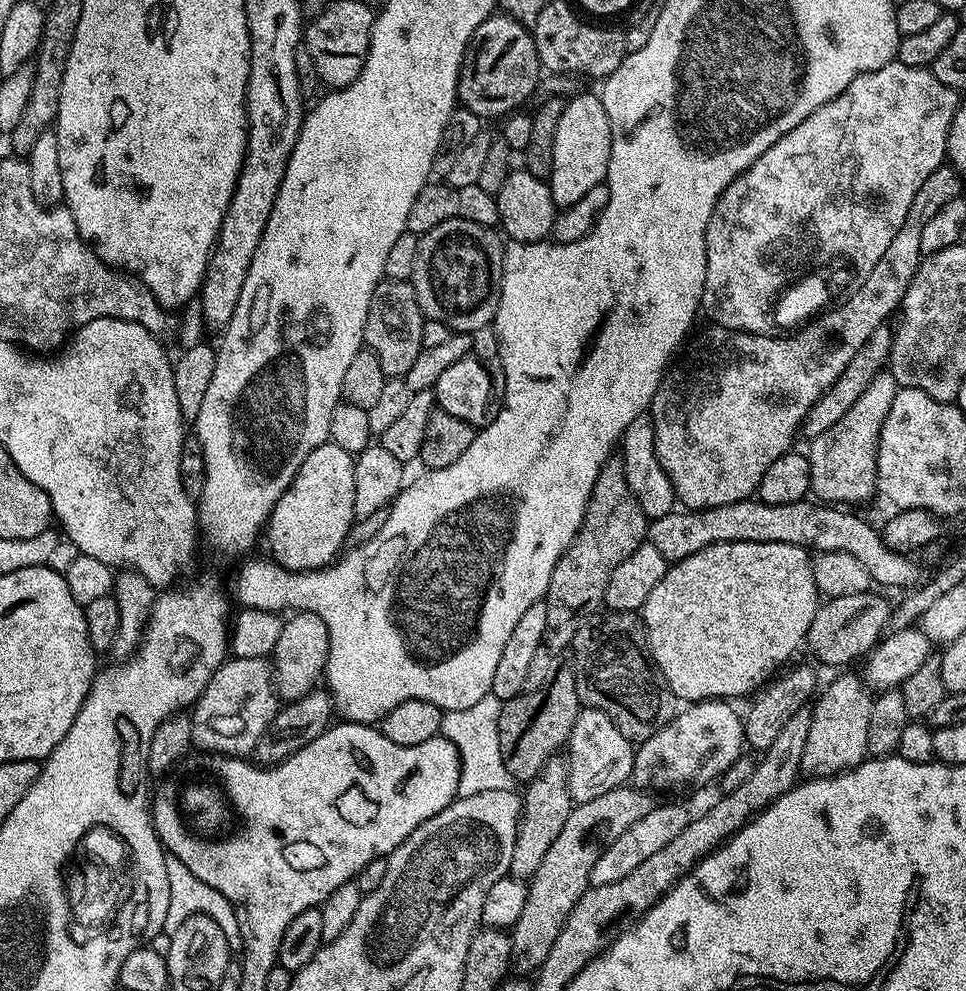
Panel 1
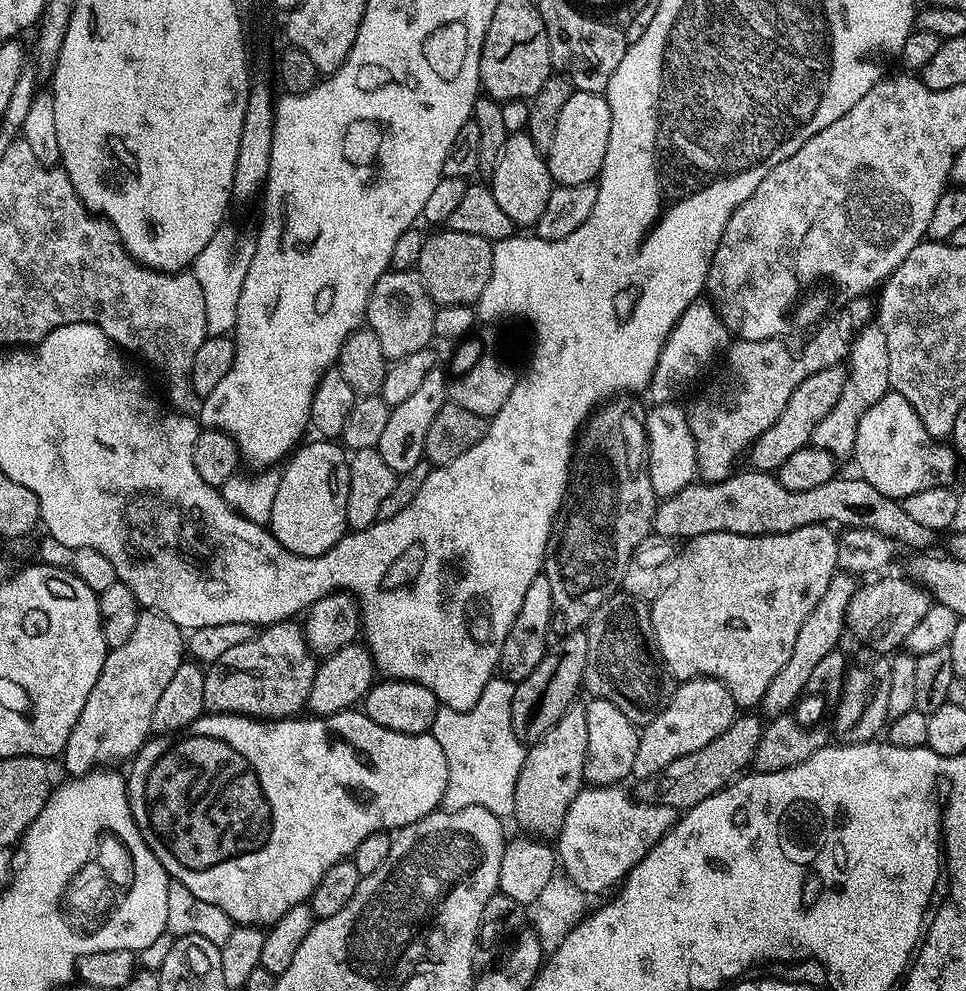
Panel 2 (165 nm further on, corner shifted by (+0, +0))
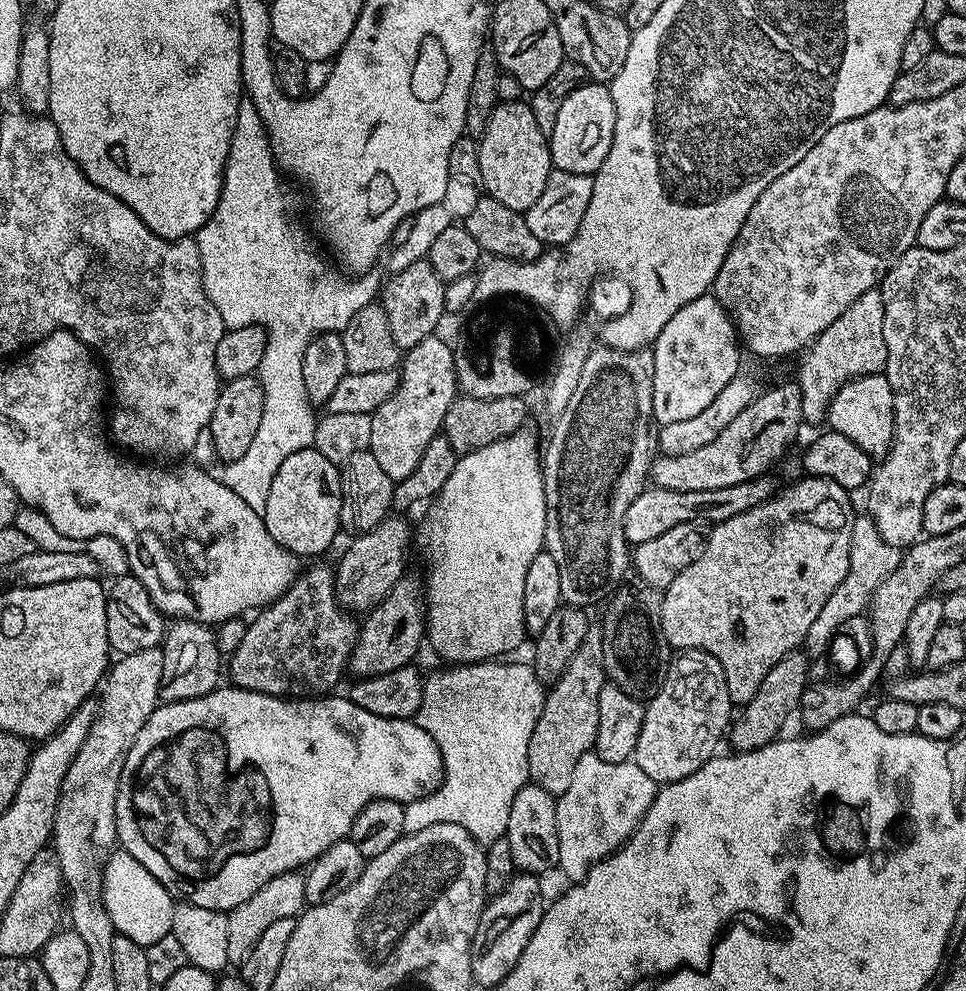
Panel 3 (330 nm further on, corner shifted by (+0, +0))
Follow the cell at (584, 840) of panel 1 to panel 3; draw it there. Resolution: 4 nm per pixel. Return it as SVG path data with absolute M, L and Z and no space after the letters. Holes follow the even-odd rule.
M797 650L786 654L774 666L770 666L766 678L762 678L762 686L758 686L754 698L750 698L748 704L739 709L738 715L731 721L730 731L727 733L726 740L738 752L749 752L750 750L759 750L766 746L771 740L777 739L784 728L784 723L792 716L792 711L801 707L805 699L810 683L808 677L808 663L810 657L807 651Z

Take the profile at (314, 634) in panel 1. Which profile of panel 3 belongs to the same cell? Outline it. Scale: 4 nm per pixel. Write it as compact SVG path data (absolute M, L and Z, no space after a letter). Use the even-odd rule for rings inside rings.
M390 514L382 522L378 522L378 526L374 526L374 530L355 537L351 541L352 545L341 554L340 565L335 565L334 568L336 601L339 602L341 609L353 614L371 612L372 608L378 606L378 602L382 602L386 598L386 594L390 594L393 586L405 575L404 555L408 552L408 544L410 548L410 541L413 539L414 532L411 527L408 529L408 524L404 519L403 515Z

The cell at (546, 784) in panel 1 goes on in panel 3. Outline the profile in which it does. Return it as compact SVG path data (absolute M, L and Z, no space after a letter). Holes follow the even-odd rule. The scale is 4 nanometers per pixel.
M592 626L574 658L570 658L568 668L547 689L538 726L534 726L534 734L530 734L528 779L551 796L559 798L568 789L578 758L593 751L598 734L598 694L602 694L605 683L600 628Z

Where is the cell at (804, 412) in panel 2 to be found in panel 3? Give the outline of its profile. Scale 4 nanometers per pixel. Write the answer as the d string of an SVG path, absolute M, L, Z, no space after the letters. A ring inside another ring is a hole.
M797 381L784 382L774 388L759 393L750 406L742 410L734 421L718 434L714 441L691 454L677 456L657 455L652 461L650 480L655 487L666 490L720 490L736 486L741 482L763 477L768 468L776 463L785 452L786 446L795 440L800 428L802 429L804 415L802 414L801 388Z

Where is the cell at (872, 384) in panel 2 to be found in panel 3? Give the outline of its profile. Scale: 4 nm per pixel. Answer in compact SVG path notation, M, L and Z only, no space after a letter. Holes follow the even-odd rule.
M874 287L866 290L866 294L855 300L842 314L842 318L838 318L838 322L830 322L830 326L826 326L826 330L822 330L822 334L808 345L798 376L805 425L823 425L827 421L830 402L846 382L859 376L884 372L888 355L886 338L882 335L883 321L882 294L879 287Z

